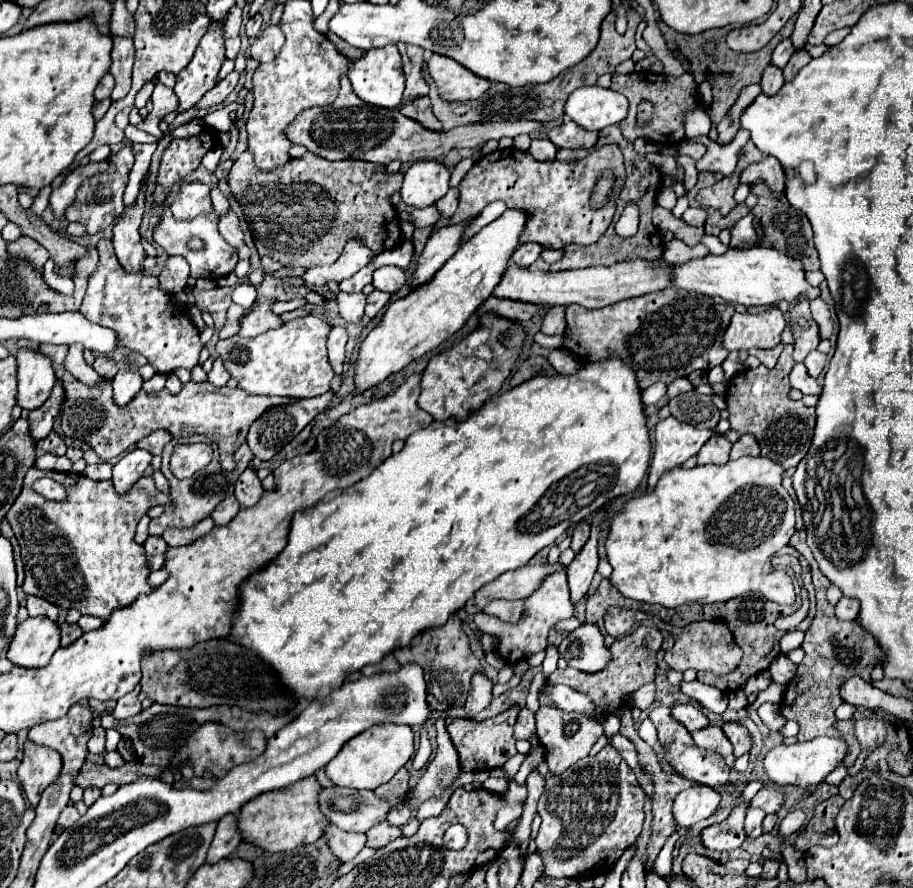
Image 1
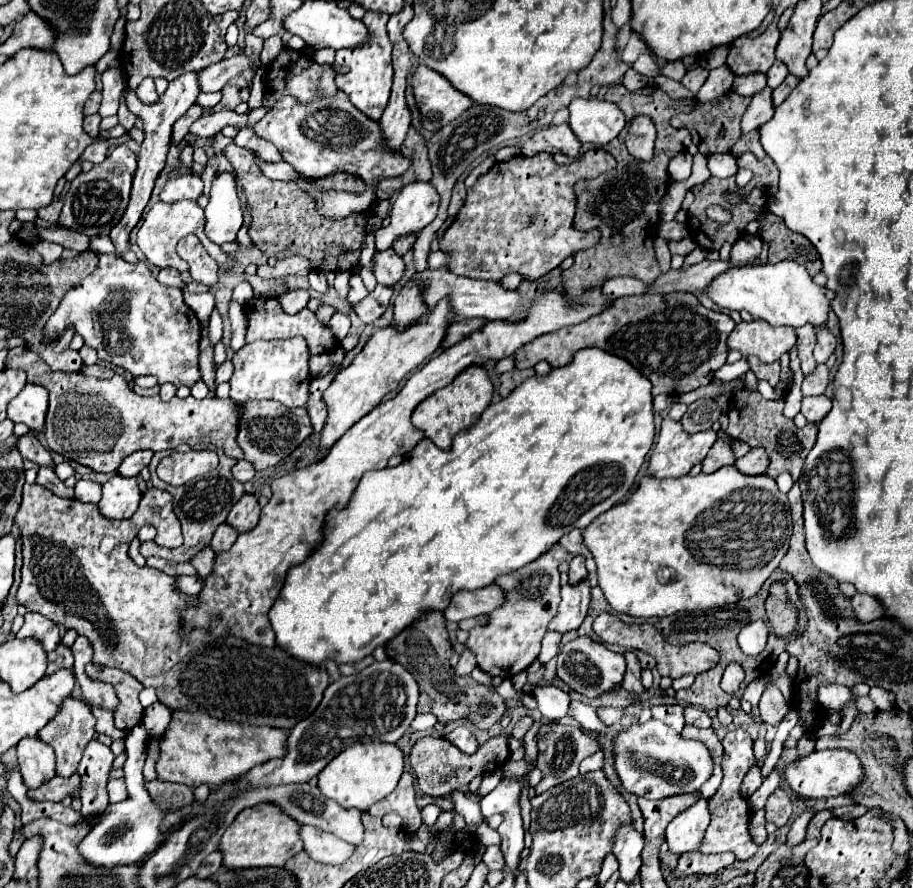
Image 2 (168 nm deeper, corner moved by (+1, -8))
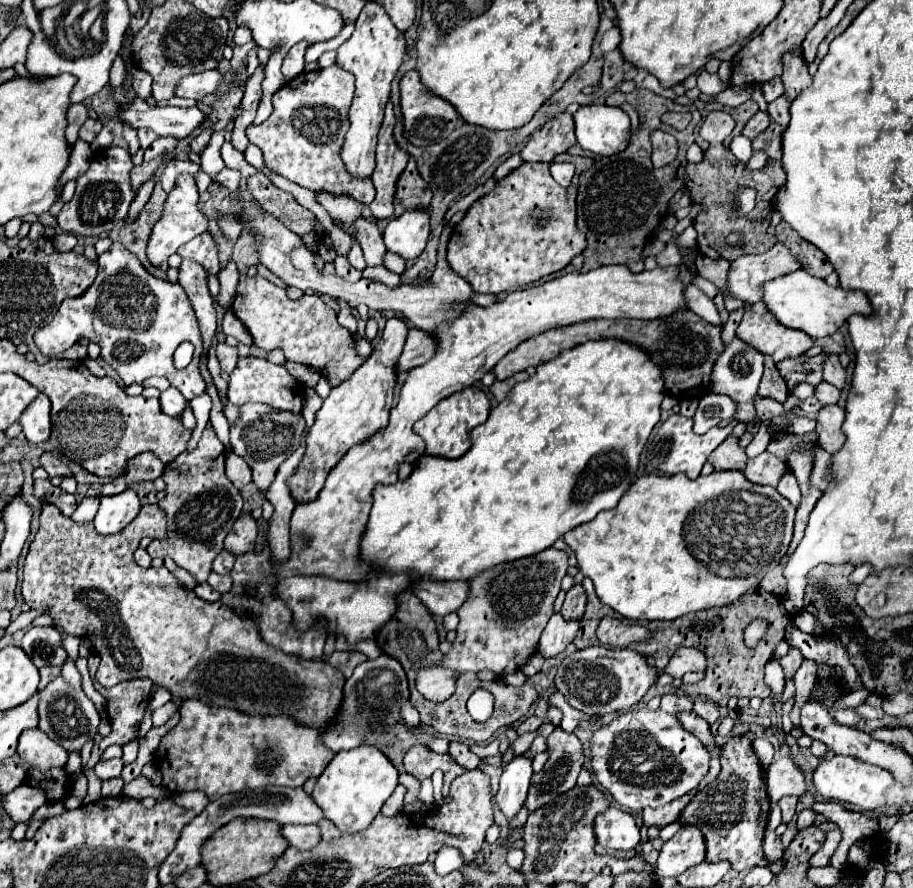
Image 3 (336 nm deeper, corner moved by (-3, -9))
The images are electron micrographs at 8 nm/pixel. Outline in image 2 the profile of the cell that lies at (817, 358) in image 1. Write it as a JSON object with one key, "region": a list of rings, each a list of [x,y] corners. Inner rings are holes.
{"region":[[[818,365],[814,373],[810,373],[808,377],[804,377],[802,383],[802,395],[804,397],[818,397],[824,395],[826,387],[828,387],[828,367],[826,365]]]}

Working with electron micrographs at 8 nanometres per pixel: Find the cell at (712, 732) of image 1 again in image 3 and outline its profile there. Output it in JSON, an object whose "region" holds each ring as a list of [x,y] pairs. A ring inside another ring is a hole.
{"region":[[[690,712],[690,714],[678,714],[678,720],[680,720],[680,724],[682,724],[688,732],[692,732],[696,738],[700,738],[700,742],[702,742],[710,752],[716,750],[714,734],[710,732],[710,724],[708,724],[708,722],[704,722],[704,720],[702,720],[700,716],[696,716],[694,712]]]}

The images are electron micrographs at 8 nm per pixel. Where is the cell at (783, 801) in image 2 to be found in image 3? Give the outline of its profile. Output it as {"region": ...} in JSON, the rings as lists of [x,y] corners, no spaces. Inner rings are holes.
{"region":[[[784,796],[784,798],[778,802],[778,806],[780,806],[780,810],[782,810],[782,822],[784,822],[784,824],[788,824],[788,822],[792,820],[792,816],[796,814],[796,802],[798,802],[796,796]]]}

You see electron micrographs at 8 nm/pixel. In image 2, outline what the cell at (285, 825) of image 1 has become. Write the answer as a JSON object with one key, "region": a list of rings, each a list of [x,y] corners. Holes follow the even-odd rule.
{"region":[[[258,805],[242,811],[234,823],[224,831],[218,851],[222,851],[222,865],[226,869],[254,869],[254,867],[282,867],[288,857],[300,853],[304,843],[298,835],[300,825],[280,813],[276,805]]]}

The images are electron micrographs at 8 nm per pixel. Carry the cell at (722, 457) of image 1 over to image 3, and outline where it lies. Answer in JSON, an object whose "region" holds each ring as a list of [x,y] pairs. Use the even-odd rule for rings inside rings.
{"region":[[[728,436],[708,458],[714,470],[744,470],[748,456],[740,448],[736,436]]]}

